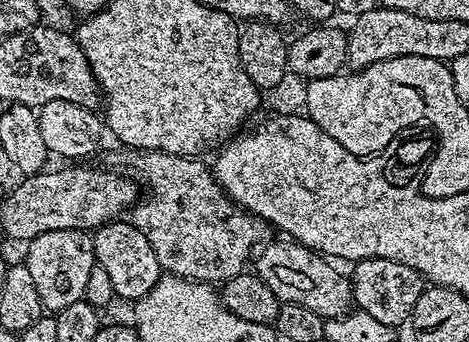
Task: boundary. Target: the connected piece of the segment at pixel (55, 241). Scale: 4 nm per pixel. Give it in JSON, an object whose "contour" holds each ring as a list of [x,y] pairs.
{"contour":[[[56,229],[52,233],[40,233],[40,237],[29,240],[25,244],[24,262],[28,273],[32,273],[32,282],[36,284],[36,293],[40,293],[40,301],[47,312],[57,313],[68,309],[68,305],[76,305],[76,301],[86,298],[88,276],[96,265],[94,258],[94,237],[89,231],[76,229]]]}

